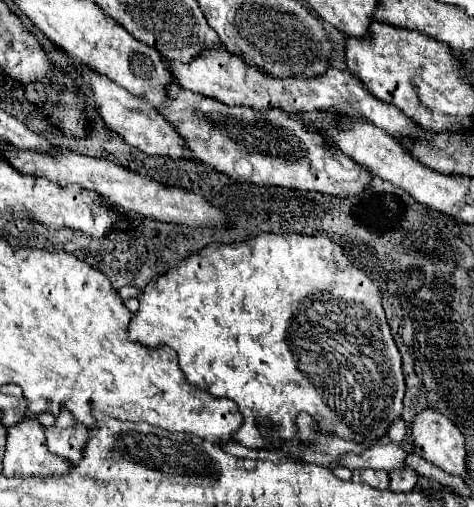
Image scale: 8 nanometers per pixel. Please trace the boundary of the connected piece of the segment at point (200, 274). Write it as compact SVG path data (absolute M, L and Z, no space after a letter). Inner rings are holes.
M261 233L253 239L247 239L243 243L229 243L229 245L209 245L203 251L187 257L181 261L179 267L167 271L165 275L157 277L149 287L145 287L141 297L141 307L131 319L131 339L147 345L147 343L167 343L177 353L177 363L185 371L185 377L189 383L193 383L199 389L205 389L213 397L225 397L237 403L239 411L245 415L243 425L233 431L233 439L237 443L243 443L251 449L275 449L283 445L285 441L291 441L295 437L295 419L301 411L309 413L321 433L333 433L341 439L349 439L355 443L373 443L387 435L389 425L401 417L403 413L403 395L405 395L405 377L401 371L401 355L395 347L395 341L391 337L391 329L387 325L383 307L381 307L381 295L379 289L359 271L351 261L345 259L341 247L333 243L331 239L323 235L305 237L299 233L289 235L273 235L273 233ZM265 421L273 421L273 439L265 441L259 433L259 425Z

